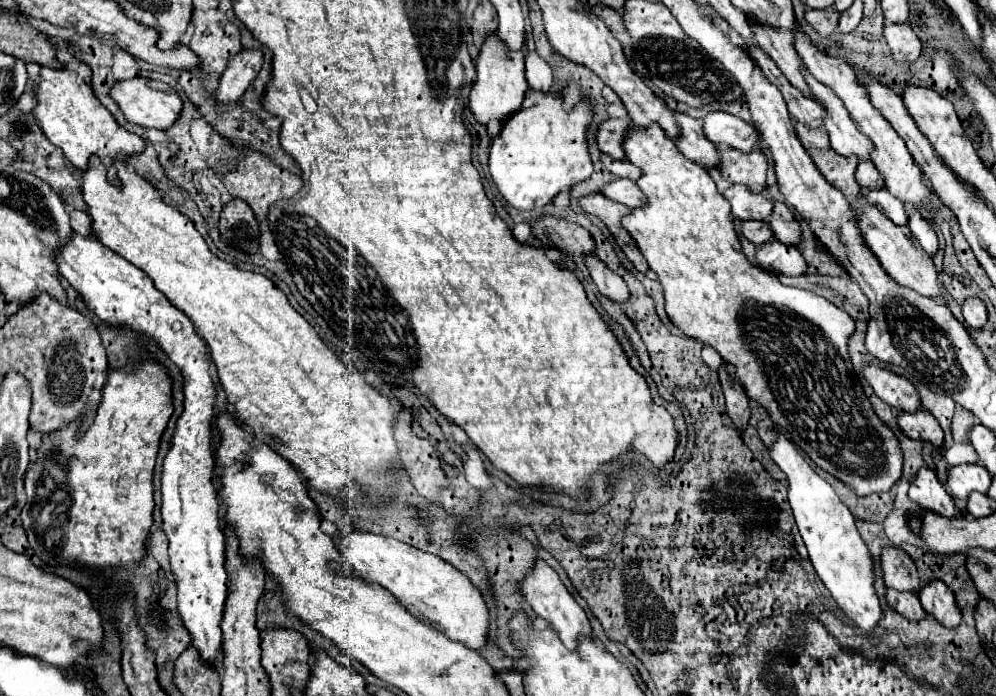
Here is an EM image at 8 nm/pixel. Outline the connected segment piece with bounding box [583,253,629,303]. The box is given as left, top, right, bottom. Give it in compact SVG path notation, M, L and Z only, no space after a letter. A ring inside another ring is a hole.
M591 253L591 257L583 257L599 293L603 293L605 297L609 297L613 303L625 303L629 299L629 289L625 285L625 281L613 271L613 269L607 269L607 265L595 257Z

